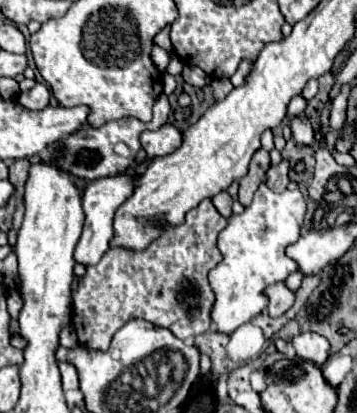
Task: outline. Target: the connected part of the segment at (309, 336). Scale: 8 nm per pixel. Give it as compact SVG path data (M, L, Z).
M299 333L291 339L291 345L297 357L311 361L315 365L323 365L329 357L329 343L319 333Z

